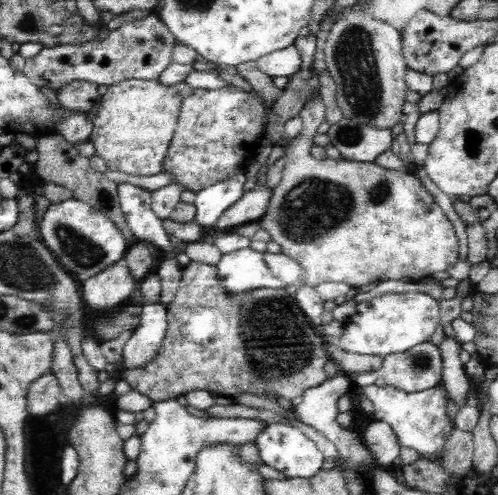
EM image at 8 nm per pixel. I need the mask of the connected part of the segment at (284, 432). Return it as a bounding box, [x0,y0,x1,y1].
[253,422,324,479]

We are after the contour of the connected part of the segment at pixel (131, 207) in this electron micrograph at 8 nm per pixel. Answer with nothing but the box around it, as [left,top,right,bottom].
[117,184,175,257]

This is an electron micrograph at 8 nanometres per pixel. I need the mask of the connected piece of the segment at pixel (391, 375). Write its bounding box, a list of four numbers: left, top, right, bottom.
[378,341,442,393]

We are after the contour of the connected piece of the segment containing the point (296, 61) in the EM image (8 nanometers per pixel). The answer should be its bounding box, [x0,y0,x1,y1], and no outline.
[257,44,301,78]

